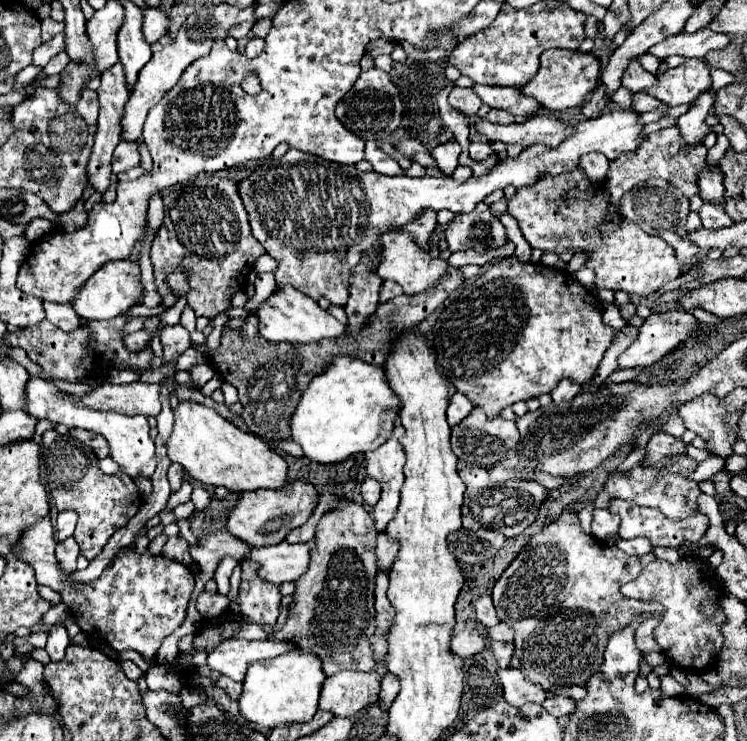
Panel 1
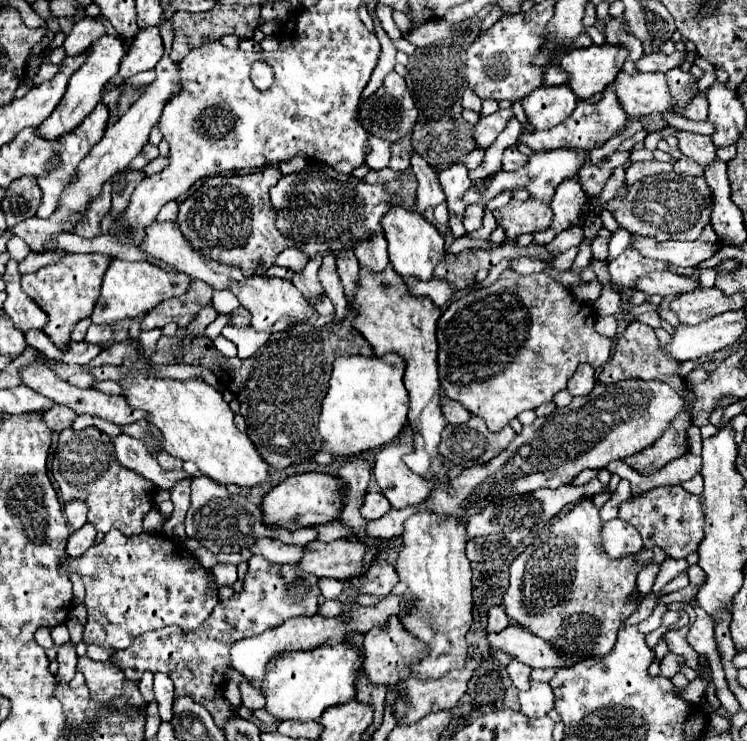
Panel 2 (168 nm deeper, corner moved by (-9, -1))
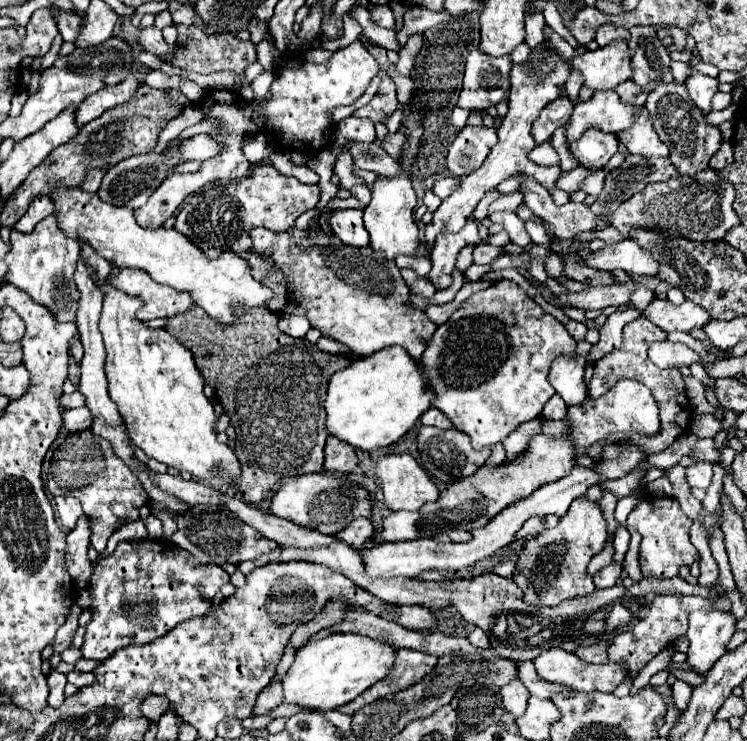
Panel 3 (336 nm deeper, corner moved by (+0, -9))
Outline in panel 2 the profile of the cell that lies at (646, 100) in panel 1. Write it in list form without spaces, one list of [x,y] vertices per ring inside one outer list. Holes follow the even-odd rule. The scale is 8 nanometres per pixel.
[[[697,94],[695,96],[695,100],[687,106],[687,110],[685,110],[685,118],[691,118],[691,120],[707,120],[707,114],[709,114],[709,102],[707,102],[707,98],[703,96],[703,94]]]

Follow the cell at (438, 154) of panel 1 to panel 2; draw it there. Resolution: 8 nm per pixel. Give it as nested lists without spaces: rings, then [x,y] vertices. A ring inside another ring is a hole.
[[[455,164],[443,172],[439,172],[439,182],[447,194],[447,208],[449,214],[455,214],[457,218],[465,216],[465,202],[461,196],[471,188],[471,180],[467,176],[467,168],[461,164]]]

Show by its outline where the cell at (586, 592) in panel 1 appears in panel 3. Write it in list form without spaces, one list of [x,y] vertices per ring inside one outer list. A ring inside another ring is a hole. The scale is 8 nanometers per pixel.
[[[584,496],[576,498],[556,528],[544,530],[524,544],[512,575],[513,581],[523,592],[524,601],[533,606],[556,606],[559,600],[592,594],[596,588],[594,576],[588,574],[588,562],[594,554],[603,550],[607,536],[607,523],[602,518],[600,506]]]

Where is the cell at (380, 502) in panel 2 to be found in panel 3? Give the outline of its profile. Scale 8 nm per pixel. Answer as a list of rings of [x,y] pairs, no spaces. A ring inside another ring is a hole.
[[[360,518],[354,520],[352,524],[348,524],[340,534],[336,534],[340,540],[344,540],[346,544],[350,544],[354,550],[362,550],[364,542],[370,538],[370,534],[374,532],[372,520],[370,518]]]

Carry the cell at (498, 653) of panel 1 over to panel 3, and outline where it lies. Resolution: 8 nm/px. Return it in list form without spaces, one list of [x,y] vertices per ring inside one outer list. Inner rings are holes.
[[[514,678],[510,684],[506,684],[502,688],[502,700],[504,700],[504,708],[508,712],[512,712],[514,716],[520,716],[526,710],[526,700],[528,700],[528,690],[524,688],[524,684]]]

